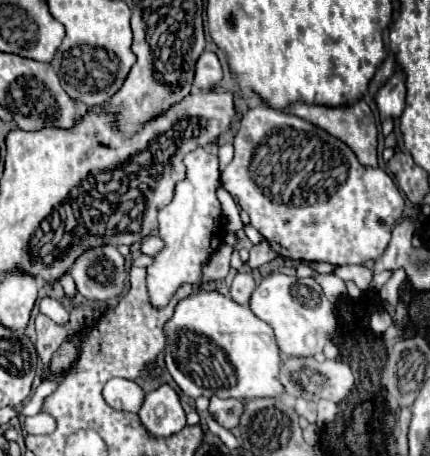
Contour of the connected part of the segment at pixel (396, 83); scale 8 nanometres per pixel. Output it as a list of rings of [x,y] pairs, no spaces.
[[[398,69],[388,83],[376,93],[376,105],[380,109],[380,119],[394,117],[398,119],[406,105],[406,73]]]

